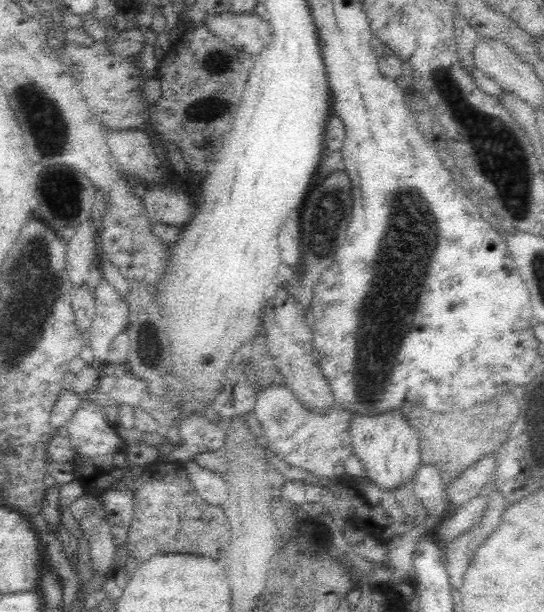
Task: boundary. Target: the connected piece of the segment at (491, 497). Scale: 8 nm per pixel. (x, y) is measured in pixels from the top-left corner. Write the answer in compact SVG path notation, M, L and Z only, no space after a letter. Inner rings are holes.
M490 489L486 499L488 510L482 520L463 535L463 538L456 536L452 542L443 545L445 571L449 576L451 589L458 590L461 587L463 576L468 570L476 548L480 546L480 542L487 539L486 536L492 530L496 530L502 512L508 505L497 490Z

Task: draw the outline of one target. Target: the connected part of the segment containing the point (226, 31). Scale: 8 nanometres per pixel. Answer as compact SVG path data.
M205 14L204 26L218 35L224 42L230 43L242 52L256 56L264 46L272 42L272 27L260 15L234 14Z

